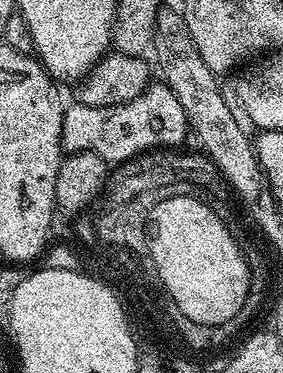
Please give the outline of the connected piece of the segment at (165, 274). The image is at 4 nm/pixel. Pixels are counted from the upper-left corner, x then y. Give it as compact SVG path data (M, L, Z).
M173 197L155 205L149 217L149 258L156 263L165 290L177 302L181 314L195 323L210 326L227 324L237 315L250 290L251 271L244 251L232 235L232 229L225 226L225 220L207 204L193 197Z

